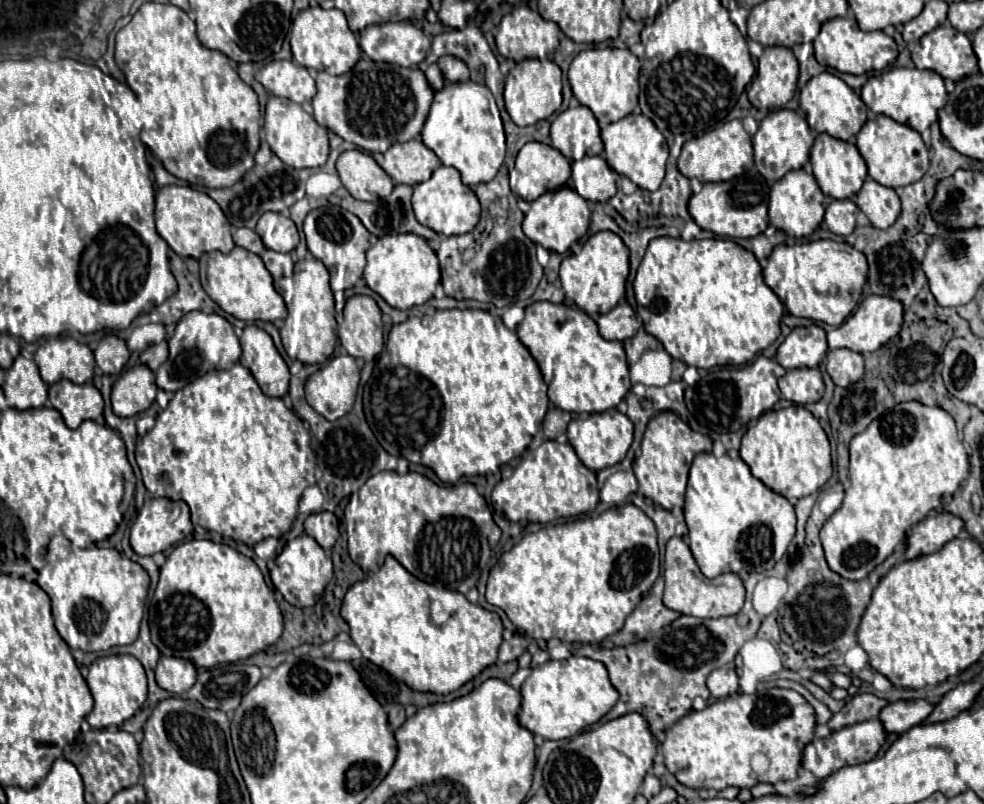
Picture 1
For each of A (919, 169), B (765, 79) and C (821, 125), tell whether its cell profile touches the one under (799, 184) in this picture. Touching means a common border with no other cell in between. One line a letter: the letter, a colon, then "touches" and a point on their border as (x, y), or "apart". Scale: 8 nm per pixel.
A: apart
B: apart
C: apart

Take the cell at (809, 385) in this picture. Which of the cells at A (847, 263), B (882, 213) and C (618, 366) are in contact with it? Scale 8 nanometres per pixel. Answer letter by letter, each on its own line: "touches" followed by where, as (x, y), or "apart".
A: apart
B: apart
C: apart

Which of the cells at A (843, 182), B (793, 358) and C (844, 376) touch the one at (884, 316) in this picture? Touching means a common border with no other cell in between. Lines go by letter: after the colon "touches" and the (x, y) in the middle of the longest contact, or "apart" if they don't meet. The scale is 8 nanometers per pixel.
A: apart
B: touches (826, 341)
C: touches (846, 347)

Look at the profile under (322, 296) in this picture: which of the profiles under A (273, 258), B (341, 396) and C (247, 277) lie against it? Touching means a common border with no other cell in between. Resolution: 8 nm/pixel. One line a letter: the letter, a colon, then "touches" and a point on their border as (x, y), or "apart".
A: touches (287, 276)
B: touches (329, 359)
C: touches (282, 298)

